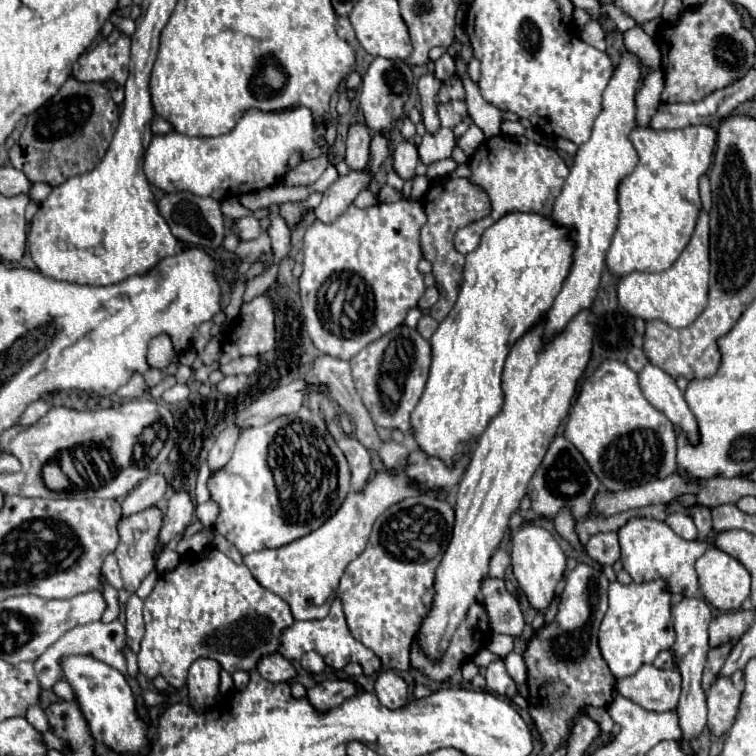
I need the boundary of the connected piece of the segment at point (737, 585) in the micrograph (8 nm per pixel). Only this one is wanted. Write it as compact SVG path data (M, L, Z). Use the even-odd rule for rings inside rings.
M710 547L698 561L696 573L704 599L722 611L736 611L750 597L750 573L728 553Z

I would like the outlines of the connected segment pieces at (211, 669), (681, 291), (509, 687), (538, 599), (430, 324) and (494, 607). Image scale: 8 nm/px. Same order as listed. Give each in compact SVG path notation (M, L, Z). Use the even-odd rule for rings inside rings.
M200 657L192 663L188 671L188 695L190 705L196 711L208 711L214 705L214 697L220 685L220 663L208 657Z
M706 211L700 213L696 231L682 251L682 255L676 259L676 263L660 273L628 273L618 283L618 301L620 305L632 315L640 317L644 321L660 319L668 323L670 327L688 327L706 307L708 299L708 277L710 271L710 227L709 215Z
M500 659L488 665L486 681L488 681L488 691L502 695L502 697L514 697L518 691L518 685L510 679L510 675L506 673L506 667Z
M524 523L512 535L510 555L512 555L514 577L516 577L518 585L522 587L522 591L528 595L532 607L536 607L538 611L546 611L546 607L550 605L550 599L554 597L554 587L562 579L562 575L566 571L566 555L562 551L562 547L552 537L552 533L546 531L544 527Z
M422 315L422 319L418 321L418 327L416 327L418 331L420 331L420 335L424 337L424 339L430 339L432 335L434 335L434 331L438 329L438 321L432 317L432 315Z
M486 577L480 587L484 607L490 615L490 627L494 633L518 637L524 629L524 617L518 601L506 591L502 579Z

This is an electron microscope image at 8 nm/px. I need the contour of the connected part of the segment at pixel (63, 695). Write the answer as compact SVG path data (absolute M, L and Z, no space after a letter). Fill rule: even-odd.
M60 679L60 681L58 681L58 683L56 683L52 689L54 689L54 693L56 693L60 699L70 701L70 699L74 697L74 689L70 687L70 683L68 683L66 679Z

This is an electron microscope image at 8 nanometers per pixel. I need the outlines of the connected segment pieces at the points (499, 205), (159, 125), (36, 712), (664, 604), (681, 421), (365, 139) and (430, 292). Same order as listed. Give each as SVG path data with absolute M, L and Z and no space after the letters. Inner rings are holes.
M496 135L496 137L486 139L468 157L468 167L472 171L470 183L474 183L484 193L488 193L492 211L490 211L490 215L456 231L454 245L456 245L456 251L462 255L472 253L480 243L482 231L486 227L490 227L492 223L496 223L496 219L500 219L500 215L504 215L508 211L536 211L536 213L550 215L556 195L560 195L560 189L570 171L556 149L530 141L524 135L520 135L520 137Z
M160 115L152 117L152 133L154 135L166 135L172 131L172 125L168 121L164 121Z
M30 705L28 711L26 711L26 719L28 719L28 723L34 725L38 731L48 731L48 719L46 719L42 707Z
M664 579L630 583L622 585L618 581L610 583L608 589L610 607L600 627L598 645L602 657L606 659L614 677L634 675L642 665L652 663L656 655L664 649L672 649L674 645L674 627L672 627L672 593L668 591L668 583Z
M646 365L638 373L638 381L640 381L640 389L642 389L644 397L658 411L662 411L678 429L682 429L686 439L692 445L698 445L700 433L698 433L698 425L696 425L696 417L688 409L688 405L684 401L684 393L678 389L676 381L656 365Z
M350 125L346 141L346 157L344 157L350 169L362 171L366 167L368 147L370 147L370 129L366 125Z
M428 287L428 289L426 289L426 293L424 293L424 297L420 299L418 307L420 307L420 309L430 309L430 307L438 301L438 295L440 295L440 293L438 293L438 289L436 289L436 287Z

